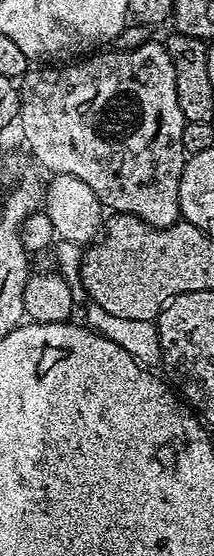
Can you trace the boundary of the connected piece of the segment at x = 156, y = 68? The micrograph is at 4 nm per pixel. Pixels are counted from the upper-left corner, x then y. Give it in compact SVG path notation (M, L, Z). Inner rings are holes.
M149 40L144 45L133 48L132 51L111 49L109 52L94 52L75 62L78 62L75 66L66 66L63 70L58 67L58 64L47 65L50 66L47 70L30 68L20 79L16 122L19 127L22 125L22 138L26 141L31 156L35 158L33 161L43 171L45 171L44 169L50 170L51 175L67 174L68 176L76 176L76 180L84 180L84 184L88 184L88 188L92 188L92 192L96 192L96 196L107 211L114 214L131 214L158 230L164 230L167 226L174 225L180 218L178 212L180 176L184 172L184 164L188 157L182 143L184 124L187 120L180 112L180 100L176 100L176 72L172 68L172 60L168 56L165 45L161 41Z

